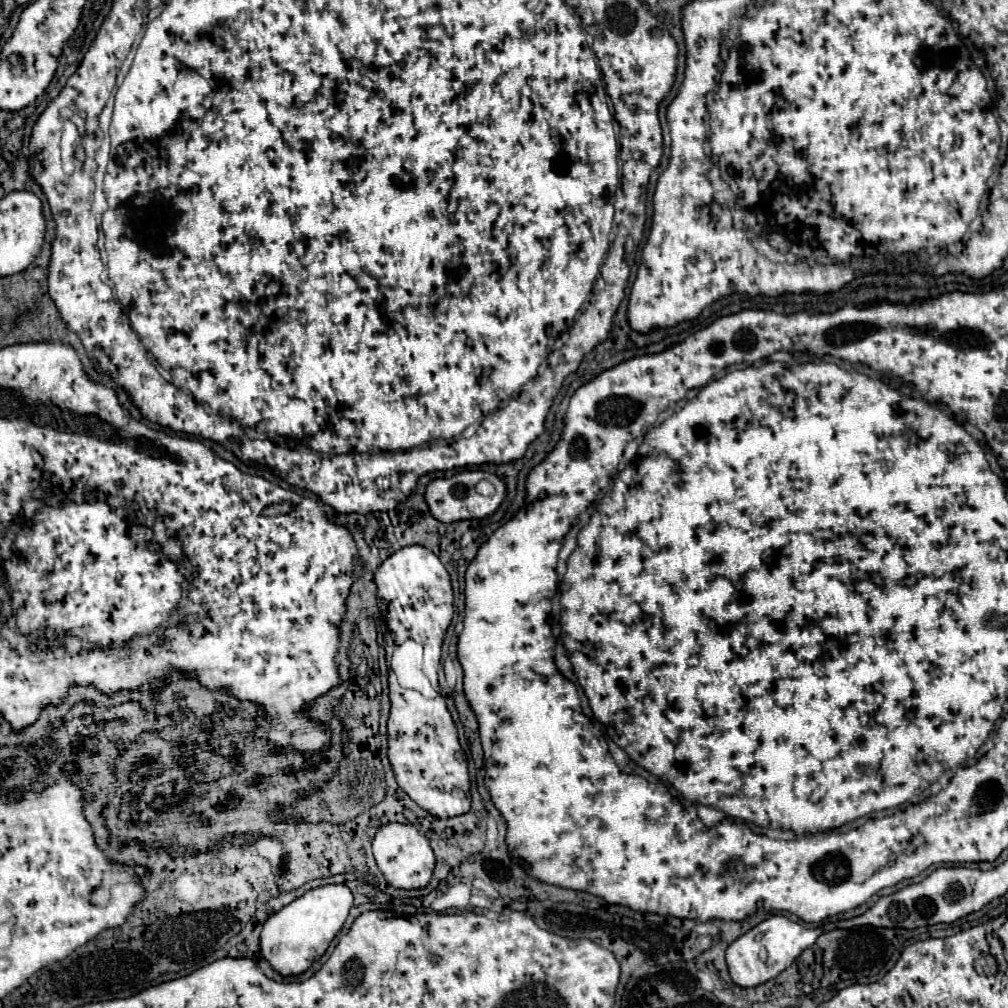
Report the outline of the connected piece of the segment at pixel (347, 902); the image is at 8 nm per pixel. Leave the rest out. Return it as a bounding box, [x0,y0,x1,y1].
[261,883,353,975]

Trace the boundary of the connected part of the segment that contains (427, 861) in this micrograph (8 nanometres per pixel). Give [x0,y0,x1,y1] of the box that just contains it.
[373,823,435,889]

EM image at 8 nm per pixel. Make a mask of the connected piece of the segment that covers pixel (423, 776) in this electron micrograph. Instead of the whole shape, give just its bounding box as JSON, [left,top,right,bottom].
[387,673,471,819]

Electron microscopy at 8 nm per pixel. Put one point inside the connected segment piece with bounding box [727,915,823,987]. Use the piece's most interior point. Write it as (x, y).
(763, 952)

